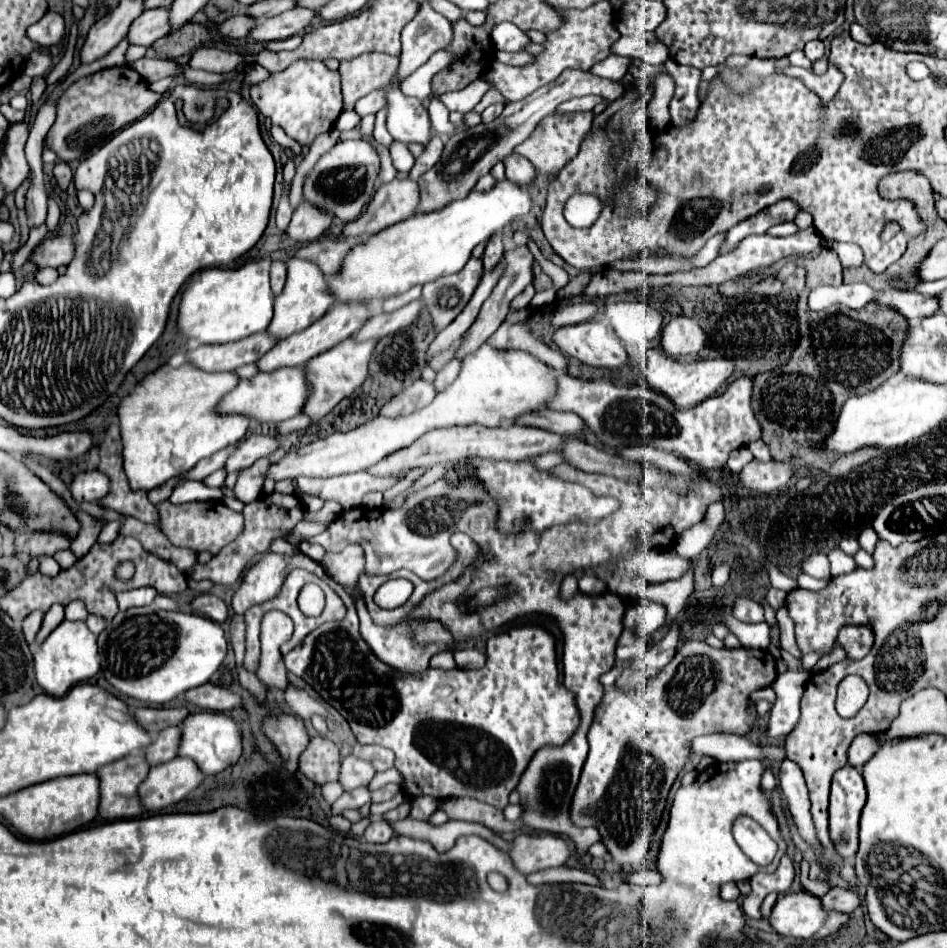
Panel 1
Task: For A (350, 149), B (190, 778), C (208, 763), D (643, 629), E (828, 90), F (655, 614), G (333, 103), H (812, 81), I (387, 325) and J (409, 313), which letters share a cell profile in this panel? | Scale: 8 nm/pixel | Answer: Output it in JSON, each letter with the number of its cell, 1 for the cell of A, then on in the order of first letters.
{"A":1,"B":2,"C":3,"D":4,"E":5,"F":4,"G":6,"H":5,"I":7,"J":7}

